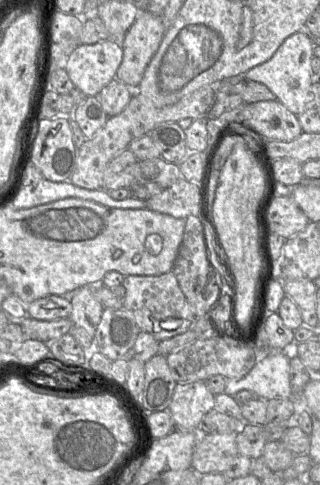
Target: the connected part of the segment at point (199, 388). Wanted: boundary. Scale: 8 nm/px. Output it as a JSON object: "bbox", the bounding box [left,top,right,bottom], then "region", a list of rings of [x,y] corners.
{"bbox":[169,381,215,431],"region":[[[205,381],[177,383],[169,406],[174,428],[197,431],[204,415],[215,406],[215,395]]]}

